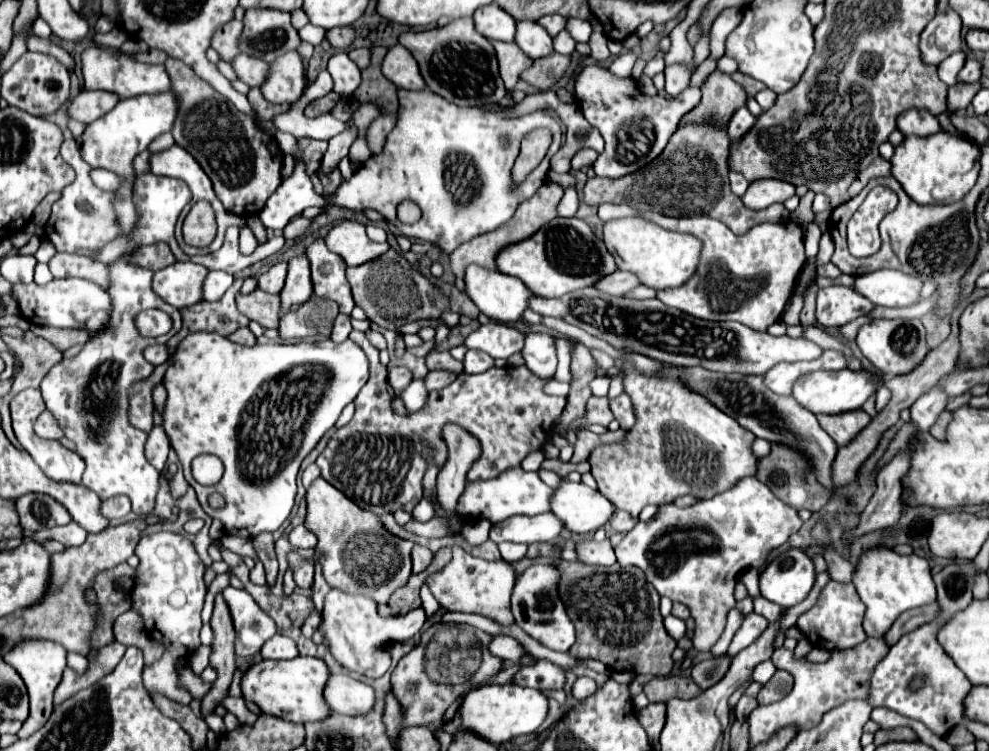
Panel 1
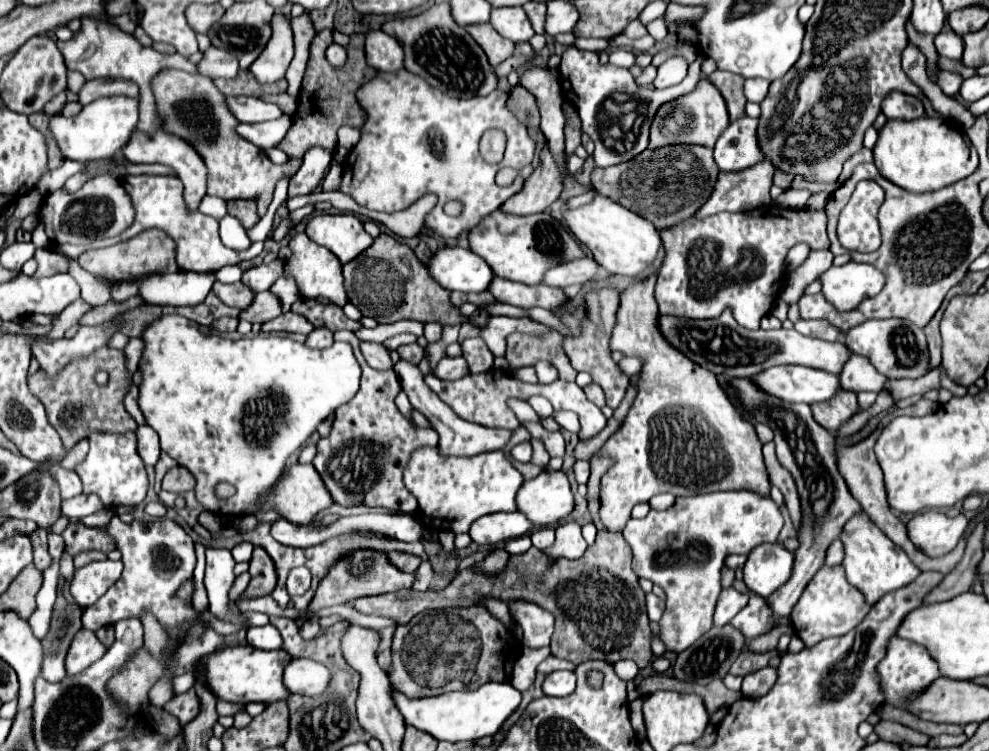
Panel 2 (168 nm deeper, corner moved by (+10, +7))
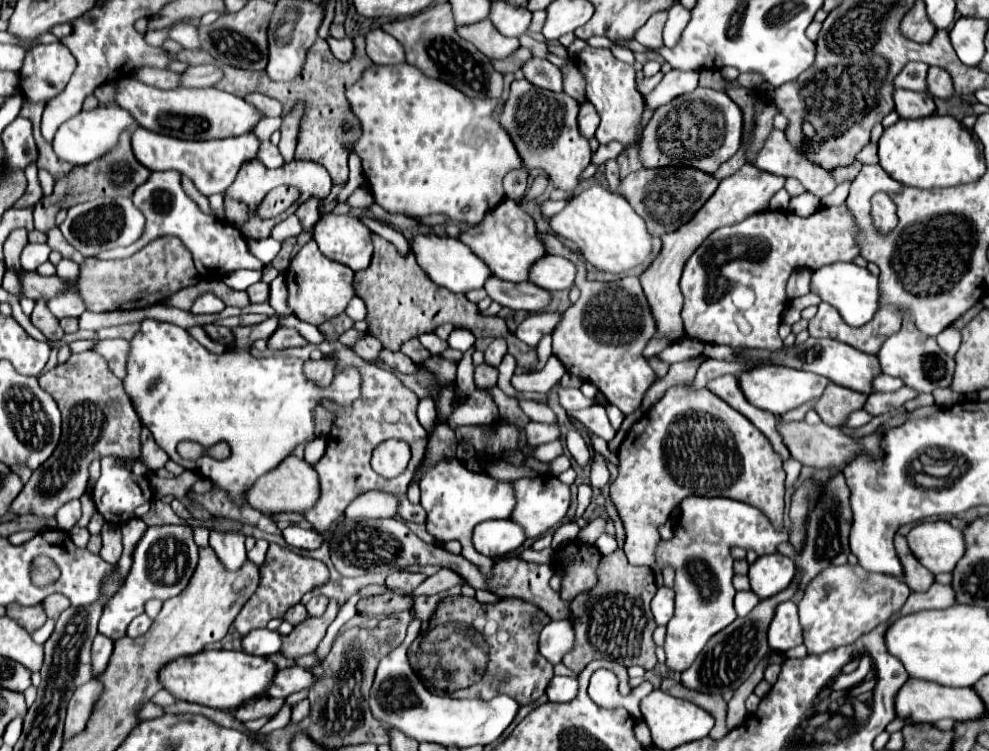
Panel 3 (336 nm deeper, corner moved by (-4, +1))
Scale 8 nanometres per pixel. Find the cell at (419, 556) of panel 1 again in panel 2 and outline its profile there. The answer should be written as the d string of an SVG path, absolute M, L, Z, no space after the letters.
M391 552L389 554L389 562L399 568L401 572L415 572L421 564L421 558L413 556L413 554L403 554L403 552Z

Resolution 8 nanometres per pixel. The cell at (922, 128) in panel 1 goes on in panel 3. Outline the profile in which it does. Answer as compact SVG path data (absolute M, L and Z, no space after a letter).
M895 90L895 112L901 118L925 118L935 112L935 102L931 96L911 90Z

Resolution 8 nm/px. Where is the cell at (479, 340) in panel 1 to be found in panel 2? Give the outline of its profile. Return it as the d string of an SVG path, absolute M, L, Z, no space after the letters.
M493 316L489 318L487 326L481 330L481 338L487 342L493 356L505 356L505 338L511 332L525 332L525 334L543 334L551 328L533 322L531 318L509 318L509 316Z

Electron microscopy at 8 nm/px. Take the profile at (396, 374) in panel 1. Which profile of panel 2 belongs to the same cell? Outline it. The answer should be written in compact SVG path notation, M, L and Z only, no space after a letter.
M361 342L361 354L365 356L365 360L371 368L377 368L377 370L391 370L393 368L389 352L385 350L383 344Z

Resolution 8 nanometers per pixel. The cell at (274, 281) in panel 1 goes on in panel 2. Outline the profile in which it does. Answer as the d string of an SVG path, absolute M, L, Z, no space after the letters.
M273 260L271 264L263 264L263 266L255 266L243 272L241 282L245 286L249 286L255 294L269 290L273 286L273 282L283 274L283 262L281 260Z

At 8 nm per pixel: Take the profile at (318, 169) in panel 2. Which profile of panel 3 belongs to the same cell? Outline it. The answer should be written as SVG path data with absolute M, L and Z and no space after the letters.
M307 198L307 200L297 208L295 214L299 216L299 220L301 220L301 224L303 224L305 230L313 228L315 222L319 220L319 216L321 216L319 204L321 204L321 198Z

